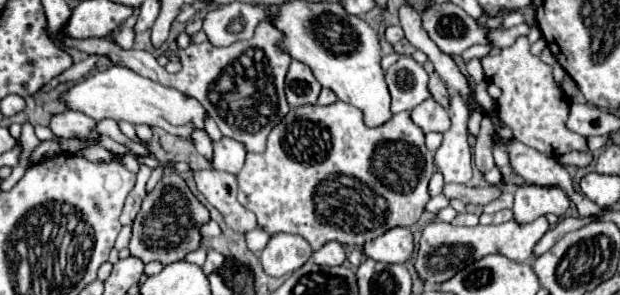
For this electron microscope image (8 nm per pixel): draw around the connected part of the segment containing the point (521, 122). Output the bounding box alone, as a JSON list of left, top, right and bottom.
[482,37,590,157]

